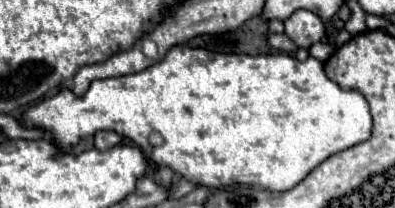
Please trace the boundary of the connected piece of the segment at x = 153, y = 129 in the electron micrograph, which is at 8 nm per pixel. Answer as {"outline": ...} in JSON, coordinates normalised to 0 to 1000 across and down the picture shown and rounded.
{"outline":[[[448,216],[448,226],[428,236],[428,255],[418,264],[413,293],[372,322],[357,351],[261,380],[261,389],[235,389],[225,438],[210,466],[190,466],[180,447],[180,428],[154,428],[139,466],[124,466],[124,476],[104,486],[99,505],[89,505],[84,524],[73,524],[58,553],[58,591],[124,630],[134,649],[139,697],[154,726],[170,726],[200,668],[210,668],[220,649],[241,649],[246,630],[291,630],[291,639],[301,639],[311,659],[327,659],[367,736],[367,755],[377,774],[387,774],[397,803],[428,793],[443,832],[458,832],[468,861],[478,861],[489,880],[509,880],[509,889],[524,889],[524,899],[615,880],[615,889],[646,889],[646,899],[681,909],[681,918],[732,918],[732,909],[742,909],[757,870],[767,870],[787,832],[787,813],[797,813],[828,755],[838,755],[838,745],[848,745],[858,726],[873,726],[873,716],[884,716],[884,707],[894,707],[904,688],[929,678],[934,649],[939,649],[939,611],[944,611],[944,572],[939,572],[939,543],[934,543],[929,476],[909,438],[863,428],[848,389],[838,389],[818,341],[818,303],[803,293],[797,274],[782,274],[777,293],[752,293],[747,274],[716,264],[716,255],[706,255],[706,264],[646,264],[646,274],[615,264],[615,255],[610,264],[595,264],[595,255],[570,264],[570,255],[534,255],[534,245],[519,245],[519,236],[463,226],[463,216]]]}

